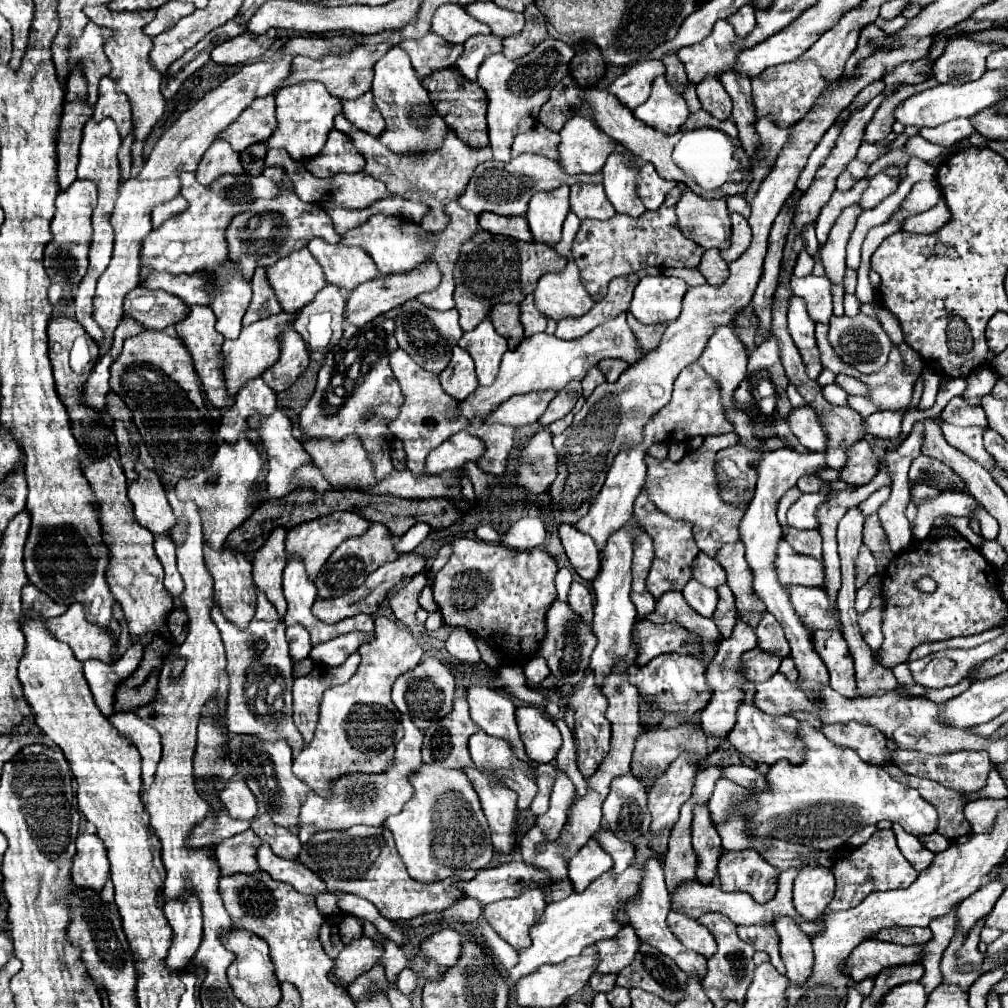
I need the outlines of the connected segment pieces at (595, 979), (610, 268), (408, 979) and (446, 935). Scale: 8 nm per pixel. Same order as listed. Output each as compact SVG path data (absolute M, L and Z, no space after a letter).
M593 974L589 980L589 986L593 988L593 992L609 992L613 990L617 980L617 974Z
M677 186L669 190L665 202L655 212L645 212L639 218L629 218L625 214L617 214L611 220L583 220L581 228L573 240L571 258L579 266L581 280L587 292L595 302L603 300L607 294L607 284L625 274L633 274L645 266L673 266L673 268L697 268L703 256L703 248L695 242L689 242L677 226L675 204L679 202L683 190Z
M409 968L403 969L397 980L397 988L405 995L410 995L418 985L418 975Z
M449 928L437 930L435 934L427 936L419 948L421 948L419 956L423 956L425 960L431 960L443 968L449 968L457 962L461 954L461 934Z

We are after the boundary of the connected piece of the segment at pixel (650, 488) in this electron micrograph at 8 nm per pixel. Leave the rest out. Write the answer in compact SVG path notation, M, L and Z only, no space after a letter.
M733 434L707 436L697 450L687 452L679 462L657 460L651 456L645 458L647 478L643 490L647 492L647 498L657 510L669 514L673 520L691 522L699 550L711 558L715 558L723 544L739 540L739 522L743 516L743 510L735 510L721 500L719 484L715 480L715 454L727 446L733 446Z

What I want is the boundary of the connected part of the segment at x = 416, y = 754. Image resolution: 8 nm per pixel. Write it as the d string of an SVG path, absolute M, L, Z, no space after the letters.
M403 716L403 728L405 736L395 748L393 766L389 766L383 774L351 774L343 776L333 782L331 798L321 798L317 794L309 794L307 802L301 806L301 828L299 828L299 840L305 846L309 838L317 832L327 830L349 830L355 824L363 826L383 826L383 822L397 814L403 804L411 798L413 788L409 782L409 775L420 769L422 765L421 749L423 744L423 732L413 724L409 716Z

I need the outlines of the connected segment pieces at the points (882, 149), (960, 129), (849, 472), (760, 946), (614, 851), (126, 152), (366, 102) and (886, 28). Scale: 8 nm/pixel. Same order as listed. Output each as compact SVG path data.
M863 142L861 144L861 150L857 152L857 158L863 160L863 162L867 162L867 164L873 164L879 156L883 156L887 152L889 152L889 146L875 146L875 144Z
M957 118L957 120L949 120L941 126L935 128L919 128L919 136L925 138L931 144L939 144L939 146L953 146L955 142L967 138L973 132L973 126L969 122L969 118Z
M859 440L853 446L849 446L847 464L839 472L839 480L853 484L853 486L867 484L877 472L877 456L873 456L873 454L867 456L867 452L873 452L867 446L867 440Z
M739 926L739 938L749 942L755 950L767 952L771 964L785 974L785 966L779 956L779 934L773 930L773 926Z
M601 828L595 836L593 836L603 848L605 852L613 858L613 872L615 874L621 874L635 858L635 846L629 844L629 842L621 842L609 828Z
M133 134L125 136L119 148L119 166L121 166L121 182L129 178L129 166L131 166L131 144L133 144Z
M365 92L363 96L359 96L351 102L343 102L343 116L353 126L357 126L359 130L363 130L371 136L379 136L385 128L385 120L381 118L381 112L377 110L371 92Z
M895 16L895 18L891 18L891 20L877 18L877 20L875 20L875 24L877 24L883 32L891 34L891 32L897 32L901 26L905 26L905 18L903 18L903 16Z

